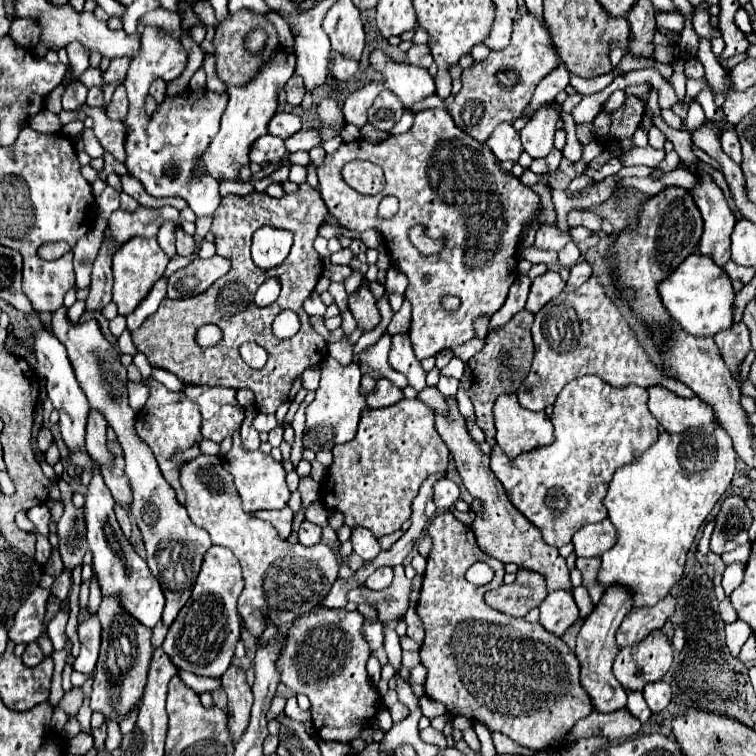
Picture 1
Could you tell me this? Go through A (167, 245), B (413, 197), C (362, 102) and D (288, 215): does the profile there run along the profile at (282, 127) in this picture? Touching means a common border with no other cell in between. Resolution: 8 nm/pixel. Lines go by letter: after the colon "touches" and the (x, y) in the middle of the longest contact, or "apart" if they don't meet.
A: apart
B: apart
C: apart
D: apart

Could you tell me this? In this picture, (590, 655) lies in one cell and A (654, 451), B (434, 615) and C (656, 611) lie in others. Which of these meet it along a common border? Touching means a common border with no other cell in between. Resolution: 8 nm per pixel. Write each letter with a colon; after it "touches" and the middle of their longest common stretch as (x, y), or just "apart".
A: touches (625, 587)
B: touches (580, 683)
C: touches (619, 626)

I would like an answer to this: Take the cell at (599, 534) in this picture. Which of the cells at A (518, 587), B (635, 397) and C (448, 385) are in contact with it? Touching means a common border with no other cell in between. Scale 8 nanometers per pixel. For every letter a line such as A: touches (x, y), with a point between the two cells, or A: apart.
A: apart
B: touches (586, 525)
C: apart

